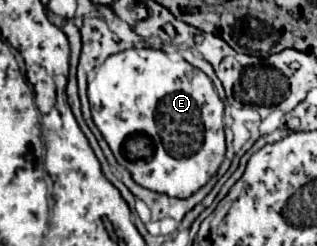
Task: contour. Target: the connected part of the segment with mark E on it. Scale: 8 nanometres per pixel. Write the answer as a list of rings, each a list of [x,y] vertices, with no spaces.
[[[130,48],[118,52],[96,68],[94,78],[88,82],[88,100],[92,120],[108,142],[114,158],[148,190],[188,198],[216,174],[224,160],[224,104],[218,98],[212,80],[184,58],[174,60],[166,52],[154,48]]]

